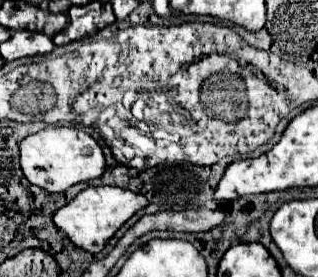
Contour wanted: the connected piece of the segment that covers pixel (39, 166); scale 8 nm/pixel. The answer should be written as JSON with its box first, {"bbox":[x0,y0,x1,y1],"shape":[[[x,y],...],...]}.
{"bbox":[20,128,106,194],"shape":[[[46,128],[20,142],[20,166],[28,182],[60,194],[74,184],[100,178],[106,170],[106,158],[100,144],[88,132],[78,128]]]}

